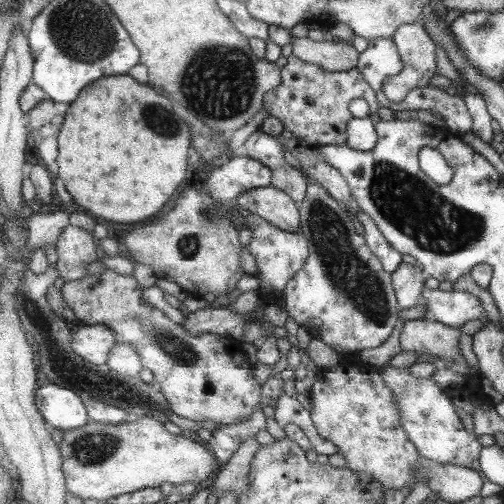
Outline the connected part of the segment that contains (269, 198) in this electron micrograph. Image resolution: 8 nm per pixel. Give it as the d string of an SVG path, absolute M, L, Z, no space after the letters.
M268 185L243 191L233 202L264 218L279 230L295 233L300 230L300 216L294 199L274 187Z

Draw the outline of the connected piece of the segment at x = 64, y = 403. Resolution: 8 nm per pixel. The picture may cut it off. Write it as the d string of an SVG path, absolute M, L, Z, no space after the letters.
M51 382L39 387L36 402L50 428L64 432L83 428L92 421L82 398L67 387Z

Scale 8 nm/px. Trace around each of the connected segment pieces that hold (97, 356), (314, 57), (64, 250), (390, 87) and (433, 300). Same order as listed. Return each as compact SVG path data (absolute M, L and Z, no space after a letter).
M104 325L87 326L73 333L72 345L75 352L84 356L94 365L107 365L110 351L118 343L118 334Z
M293 37L291 55L325 71L353 71L358 62L358 53L351 44L336 40L313 42L307 37Z
M69 225L65 228L59 240L56 242L56 247L58 248L59 255L56 268L59 276L65 283L81 280L89 276L89 266L91 266L95 260L99 260L99 252L97 252L98 245L95 245L93 233L77 226Z
M418 21L415 23L407 23L395 30L392 42L395 44L396 53L402 63L402 70L397 75L391 75L382 80L381 91L390 103L398 103L405 99L405 96L415 88L433 88L430 85L430 79L435 76L435 43L423 30L424 26Z
M424 288L421 294L421 302L419 303L424 306L427 316L433 316L436 322L455 329L461 327L467 321L481 320L483 318L481 303L473 294L462 290L441 291L439 289Z

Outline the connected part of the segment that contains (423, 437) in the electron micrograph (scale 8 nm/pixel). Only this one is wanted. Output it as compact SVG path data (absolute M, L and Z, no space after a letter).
M383 366L381 374L386 385L394 394L394 403L400 410L400 423L410 441L416 446L421 459L442 465L452 464L470 468L470 462L478 458L481 446L476 435L463 430L453 405L445 398L443 387L432 378L413 378L406 368Z

